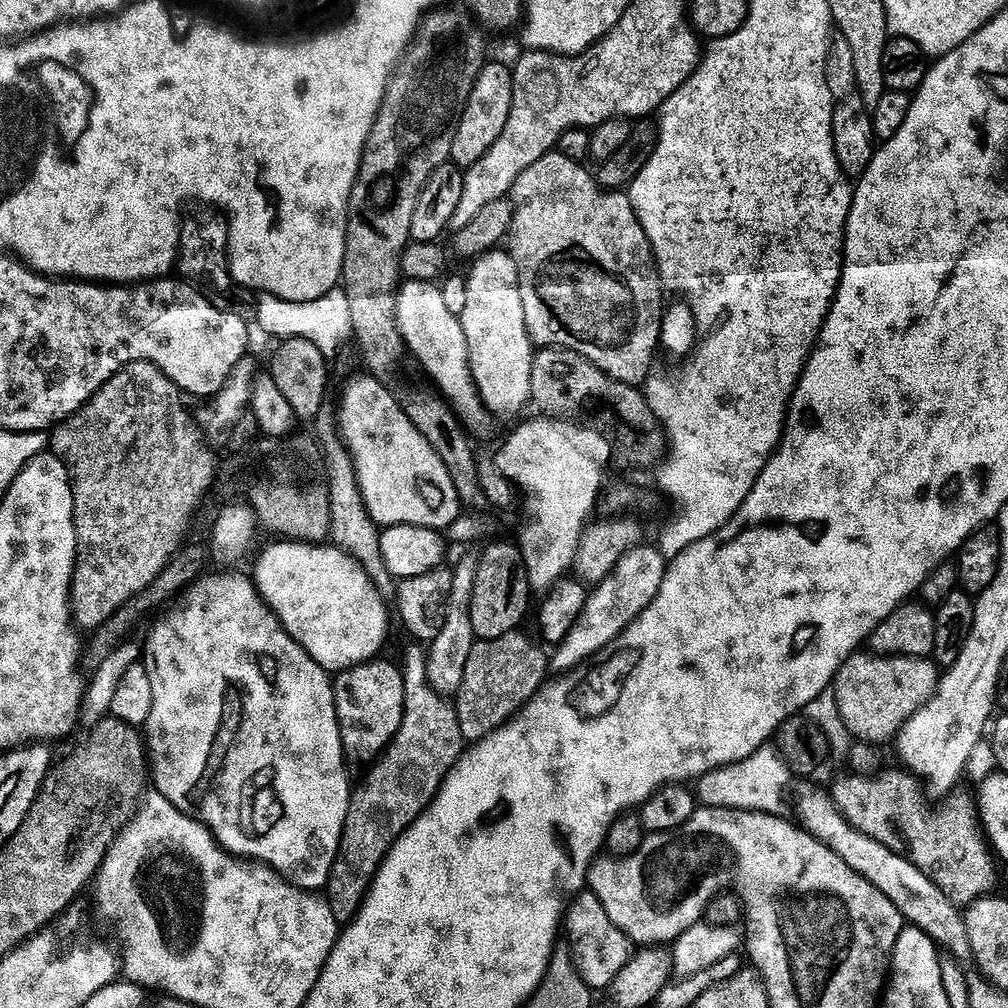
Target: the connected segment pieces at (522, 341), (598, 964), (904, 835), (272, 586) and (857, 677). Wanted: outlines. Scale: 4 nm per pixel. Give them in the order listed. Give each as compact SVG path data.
M493 250L471 261L472 273L467 273L466 308L459 316L465 331L466 346L469 350L469 365L473 380L485 407L491 412L508 412L528 404L532 399L532 358L534 345L526 330L526 318L522 314L520 283L514 262L507 251Z
M591 890L581 891L569 903L562 920L562 932L568 935L566 947L572 953L572 965L593 990L607 989L634 955L632 941L622 930L618 930L618 926L614 926L614 922L610 922L606 906L602 906L600 899Z
M884 770L872 777L848 774L845 780L840 780L836 785L831 786L830 793L845 819L853 827L878 843L882 843L894 854L907 857L909 862L922 872L924 880L939 895L941 892L949 900L945 900L949 905L971 906L976 901L995 893L992 891L996 888L997 861L990 851L990 845L980 822L977 797L973 793L971 796L968 792L952 792L941 804L936 804L932 808L931 802L924 797L924 792L920 789L921 781L911 771L901 771L888 773L888 770Z
M276 542L273 548L268 548L260 556L260 561L256 564L256 576L254 575L254 583L256 589L260 591L260 596L268 603L272 613L280 620L280 624L284 629L296 638L306 650L306 654L310 654L314 658L314 662L318 662L318 666L322 666L324 671L329 674L339 674L345 668L353 668L356 664L367 664L370 660L375 660L381 655L380 647L384 644L384 639L388 636L388 608L384 605L385 597L382 595L376 583L370 579L367 570L365 570L351 555L339 546L331 546L332 548L320 548L316 542Z
M854 654L836 671L834 691L838 710L852 738L884 746L887 740L895 741L905 722L931 700L941 673L928 658L860 655Z

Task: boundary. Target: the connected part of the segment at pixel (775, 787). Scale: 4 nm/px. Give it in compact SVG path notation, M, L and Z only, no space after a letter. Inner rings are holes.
M773 747L759 748L748 759L738 763L728 764L726 767L716 768L699 777L694 784L694 795L697 801L710 808L734 808L744 811L769 812L779 815L780 792L782 786L789 784L792 773L785 766L779 753ZM724 780L724 794L727 800L722 799L722 782Z

